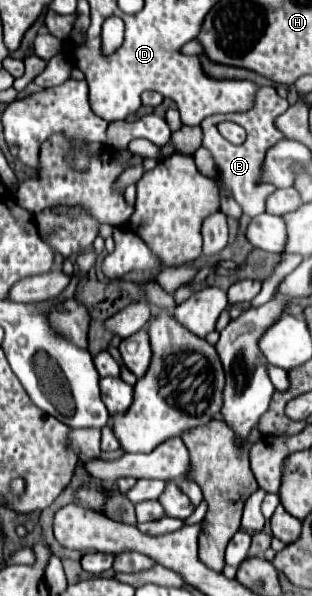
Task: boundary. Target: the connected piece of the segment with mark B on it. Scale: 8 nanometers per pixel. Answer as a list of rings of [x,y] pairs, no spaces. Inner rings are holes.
[[[263,86],[257,94],[257,102],[253,106],[253,110],[245,112],[245,114],[219,114],[219,116],[209,116],[201,122],[201,128],[203,128],[203,148],[207,148],[217,164],[217,170],[219,170],[219,178],[223,180],[225,188],[229,190],[229,194],[235,198],[235,202],[243,208],[243,214],[247,214],[249,218],[255,218],[259,214],[265,212],[265,204],[267,204],[267,198],[275,192],[275,186],[273,184],[267,184],[267,182],[261,182],[259,184],[259,178],[263,174],[263,164],[265,164],[265,154],[271,146],[275,146],[277,142],[285,140],[285,134],[277,130],[275,126],[275,118],[281,116],[285,110],[287,110],[289,102],[287,98],[281,98],[274,86]],[[219,122],[237,122],[241,124],[245,130],[247,130],[247,140],[243,144],[231,144],[229,140],[225,140],[219,130],[217,130],[217,124]]]

